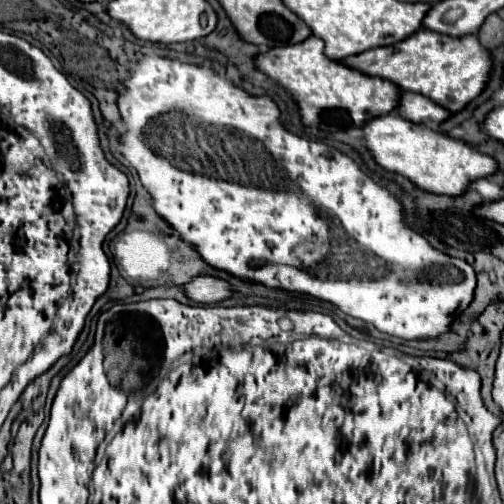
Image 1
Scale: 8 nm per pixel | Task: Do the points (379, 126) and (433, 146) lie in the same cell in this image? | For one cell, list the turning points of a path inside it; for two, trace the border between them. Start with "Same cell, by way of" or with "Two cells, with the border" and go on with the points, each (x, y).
Same cell, by way of (396, 126)

